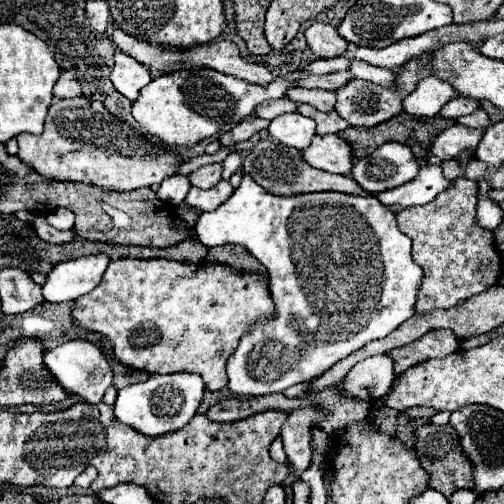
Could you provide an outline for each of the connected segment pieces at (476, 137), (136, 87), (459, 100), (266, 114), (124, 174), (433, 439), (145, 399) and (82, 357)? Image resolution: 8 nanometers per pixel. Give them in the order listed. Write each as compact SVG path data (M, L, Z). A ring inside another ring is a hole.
M454 125L446 131L442 131L440 135L436 135L436 139L432 141L432 155L444 159L456 159L460 151L464 149L474 149L480 143L480 135L484 131L480 129L468 129L464 125Z
M116 49L114 51L114 69L110 73L110 79L124 97L128 97L130 101L136 101L140 95L140 89L150 83L150 73L142 63L128 57L120 49Z
M456 97L456 99L450 99L450 101L442 107L440 115L442 115L442 117L448 117L448 119L458 119L458 117L462 117L462 115L474 113L476 109L480 109L480 103L478 103L478 101L472 101L472 99L468 99L468 97Z
M282 97L282 99L274 99L274 101L264 101L264 103L260 103L260 107L256 107L254 113L256 113L258 117L270 121L270 119L282 115L282 113L292 113L292 111L296 111L296 103L290 101L288 97Z
M86 97L54 99L42 135L18 135L18 157L50 181L86 183L102 191L134 191L160 185L166 177L178 173L184 159L172 149L152 143L136 133L122 119L112 115L100 101Z
M424 425L416 431L416 453L422 467L430 473L430 487L440 491L444 497L450 497L458 489L474 487L474 467L472 461L464 455L460 447L460 437L450 425Z
M172 373L172 375L150 375L148 381L128 385L118 391L114 403L116 419L130 425L142 435L156 437L182 429L198 411L204 393L204 383L196 373Z
M68 341L68 343L62 343L60 347L56 347L56 351L50 351L48 355L44 355L44 365L46 369L50 371L52 379L64 389L68 391L70 395L74 393L76 397L80 397L82 401L86 403L100 403L106 389L110 387L112 383L112 369L106 361L106 357L102 355L102 351L90 343L90 341Z

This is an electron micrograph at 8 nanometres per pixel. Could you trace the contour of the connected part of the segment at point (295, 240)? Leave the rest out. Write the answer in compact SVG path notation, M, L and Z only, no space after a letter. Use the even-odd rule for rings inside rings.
M244 175L242 183L234 191L234 195L226 203L222 203L216 211L202 213L200 215L200 211L180 209L178 207L172 225L176 229L184 229L184 231L196 229L198 239L206 247L214 247L214 245L242 245L242 247L248 247L248 251L252 251L252 255L268 271L268 279L270 279L268 281L268 287L270 287L270 295L272 295L272 301L274 301L274 313L268 319L256 321L250 327L248 335L244 335L244 339L240 339L240 345L236 347L234 355L230 355L230 359L228 359L228 379L230 379L228 381L228 387L230 387L230 391L234 395L268 395L268 393L284 391L284 389L288 389L288 387L292 387L296 383L312 381L312 379L320 377L324 371L328 371L332 365L336 365L340 359L348 357L350 353L354 353L356 349L360 349L362 345L366 345L368 341L382 339L382 337L390 335L396 327L400 327L404 321L408 321L414 315L416 291L418 291L418 283L422 281L422 273L418 271L418 265L412 261L410 239L398 229L396 215L388 207L384 207L376 197L352 197L352 195L344 195L344 193L306 193L306 195L294 195L294 197L276 197L276 195L264 191L254 179L250 179L248 175ZM302 313L308 313L308 333L304 329L302 319L298 319L298 317L302 317Z

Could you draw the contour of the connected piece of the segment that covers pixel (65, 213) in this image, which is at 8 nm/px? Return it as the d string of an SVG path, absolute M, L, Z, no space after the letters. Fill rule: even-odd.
M56 209L54 213L46 215L46 221L56 229L72 229L74 227L74 215L68 209Z

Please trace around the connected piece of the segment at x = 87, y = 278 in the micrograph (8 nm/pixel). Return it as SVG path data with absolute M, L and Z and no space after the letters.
M86 255L58 263L42 285L42 295L50 303L74 301L84 293L90 293L102 279L108 267L106 255Z

